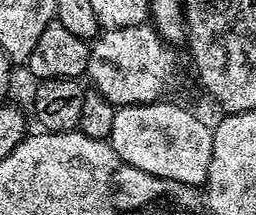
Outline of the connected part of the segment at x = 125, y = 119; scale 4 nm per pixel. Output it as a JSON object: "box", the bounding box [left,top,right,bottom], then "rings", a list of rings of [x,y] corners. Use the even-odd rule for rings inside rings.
{"box":[107,102,212,187],"rings":[[[169,102],[136,103],[117,108],[107,141],[116,155],[133,168],[189,187],[204,186],[210,171],[212,128],[185,108]]]}

